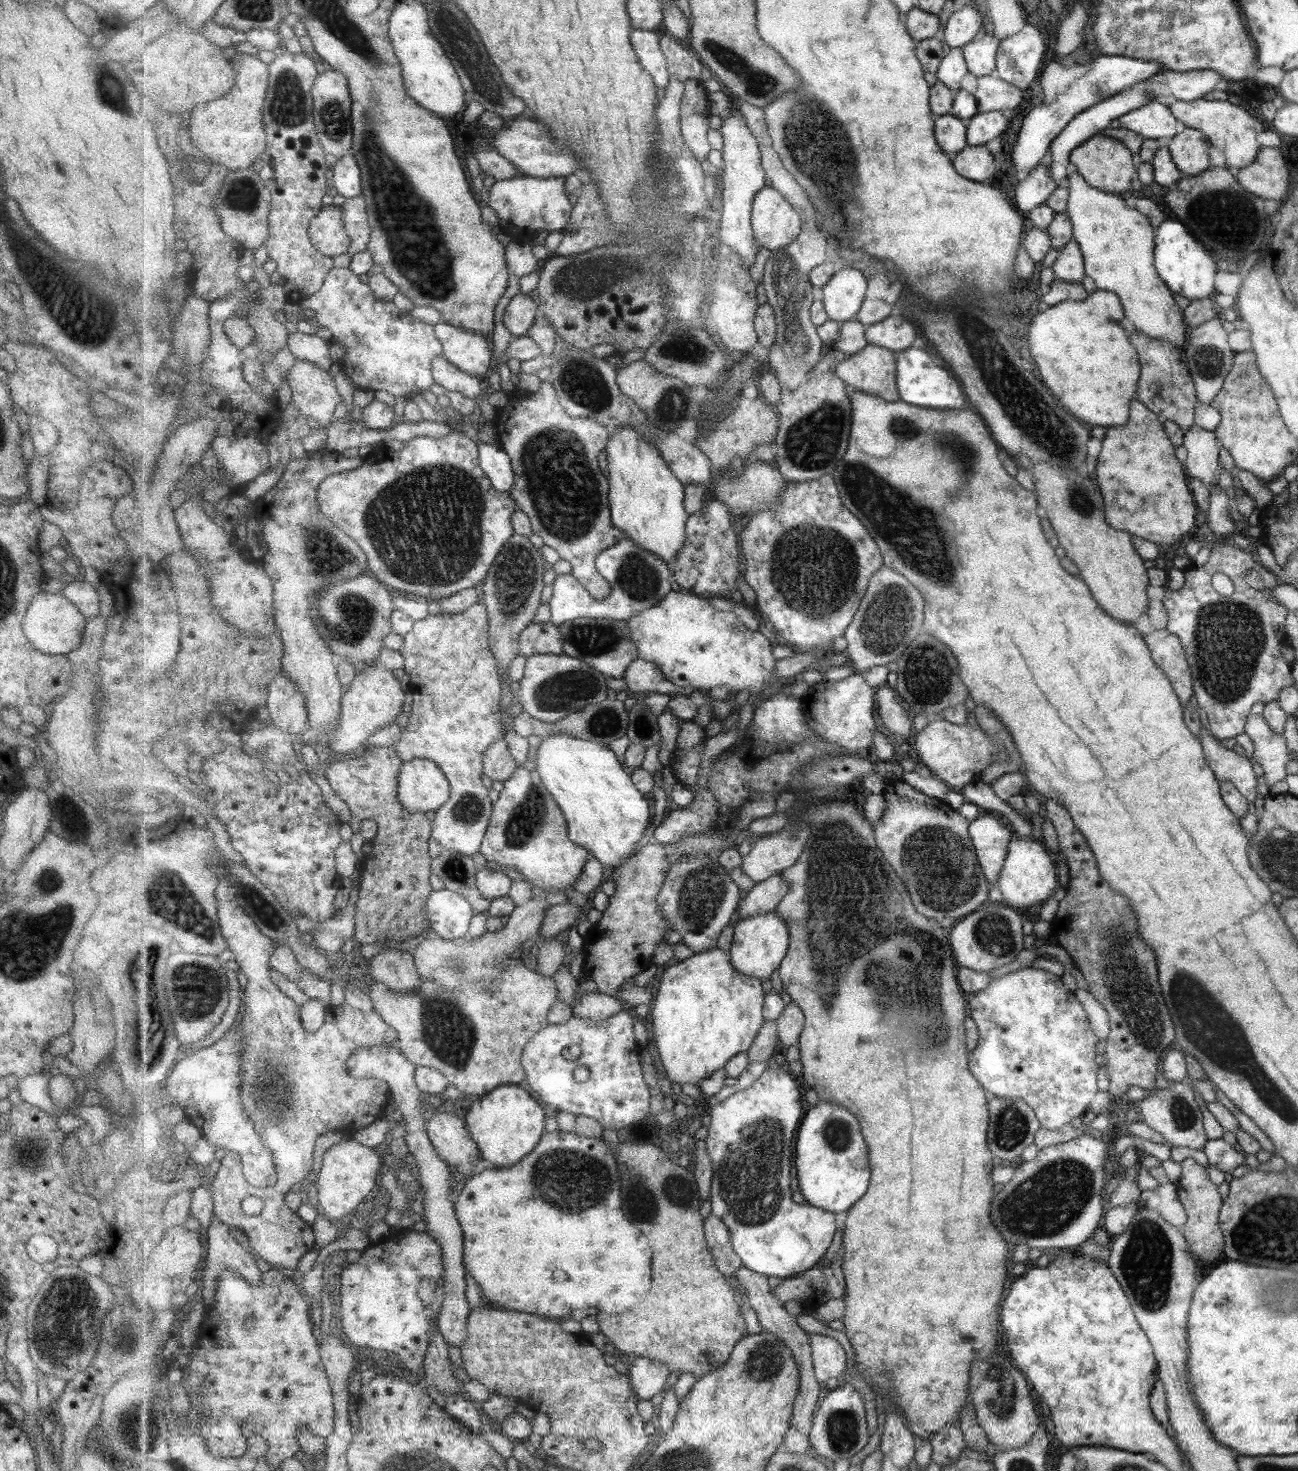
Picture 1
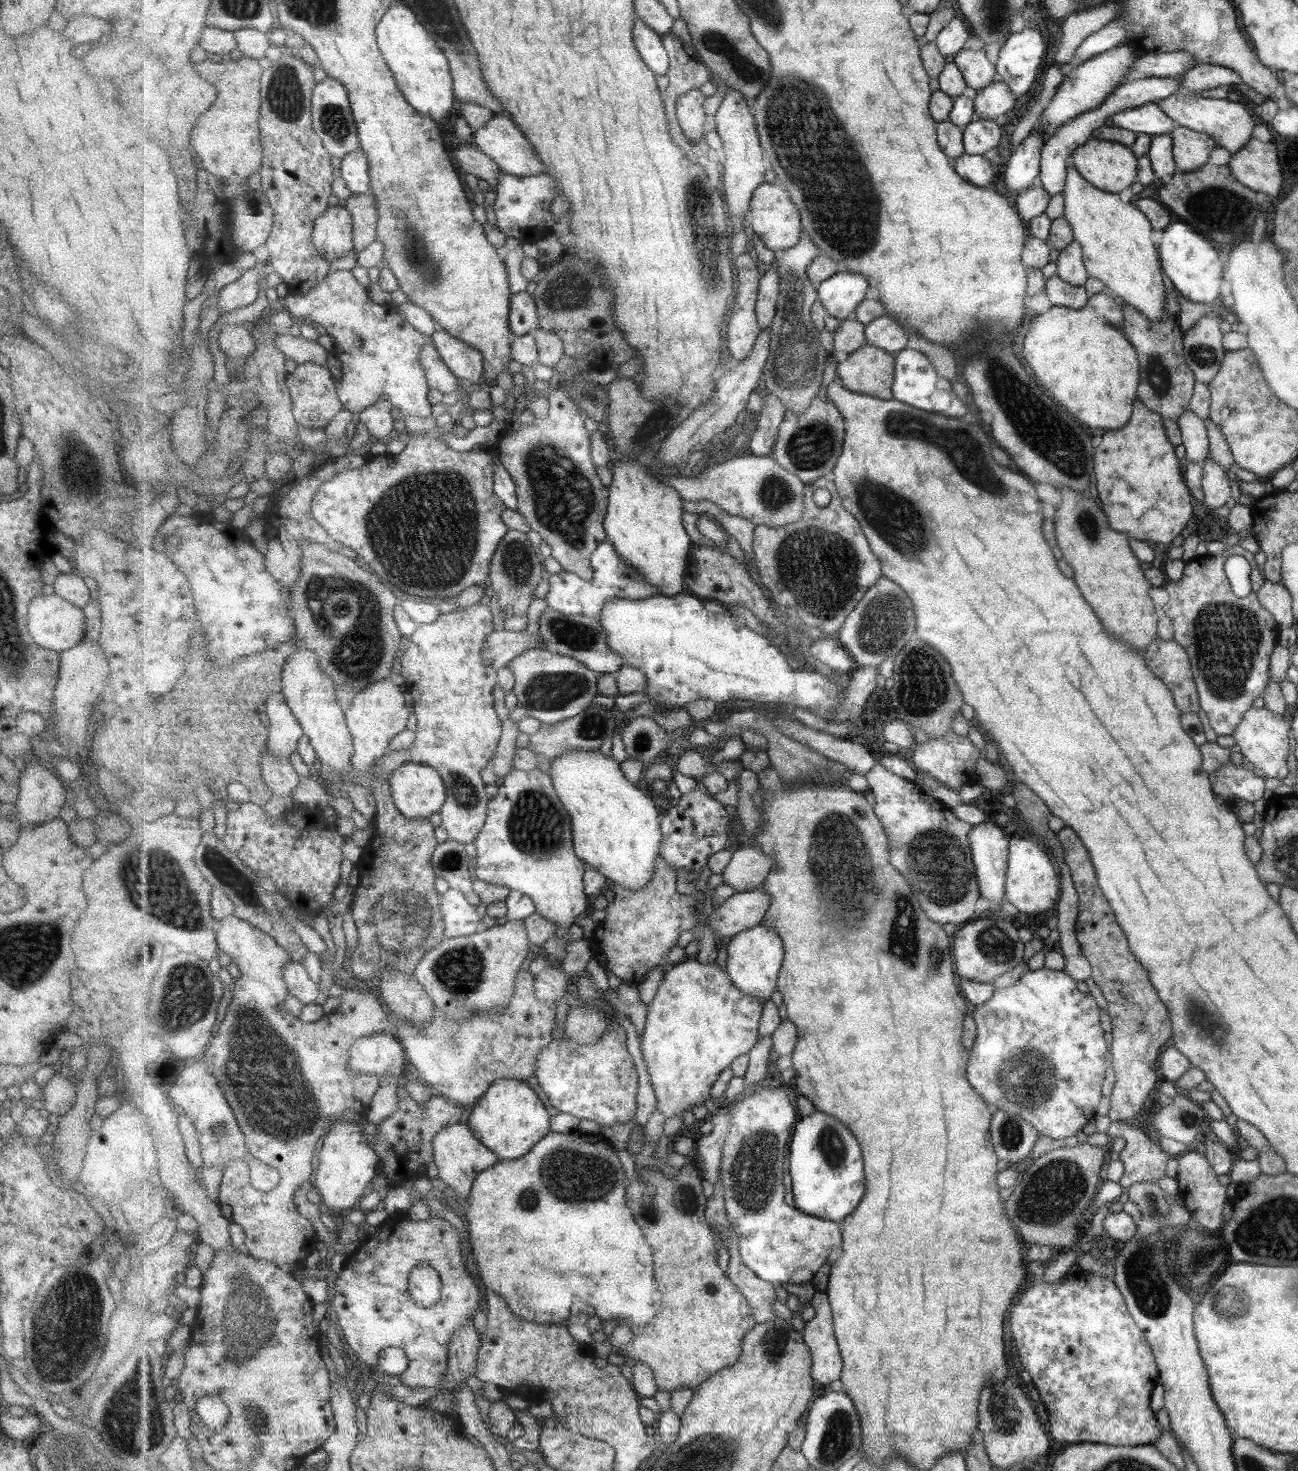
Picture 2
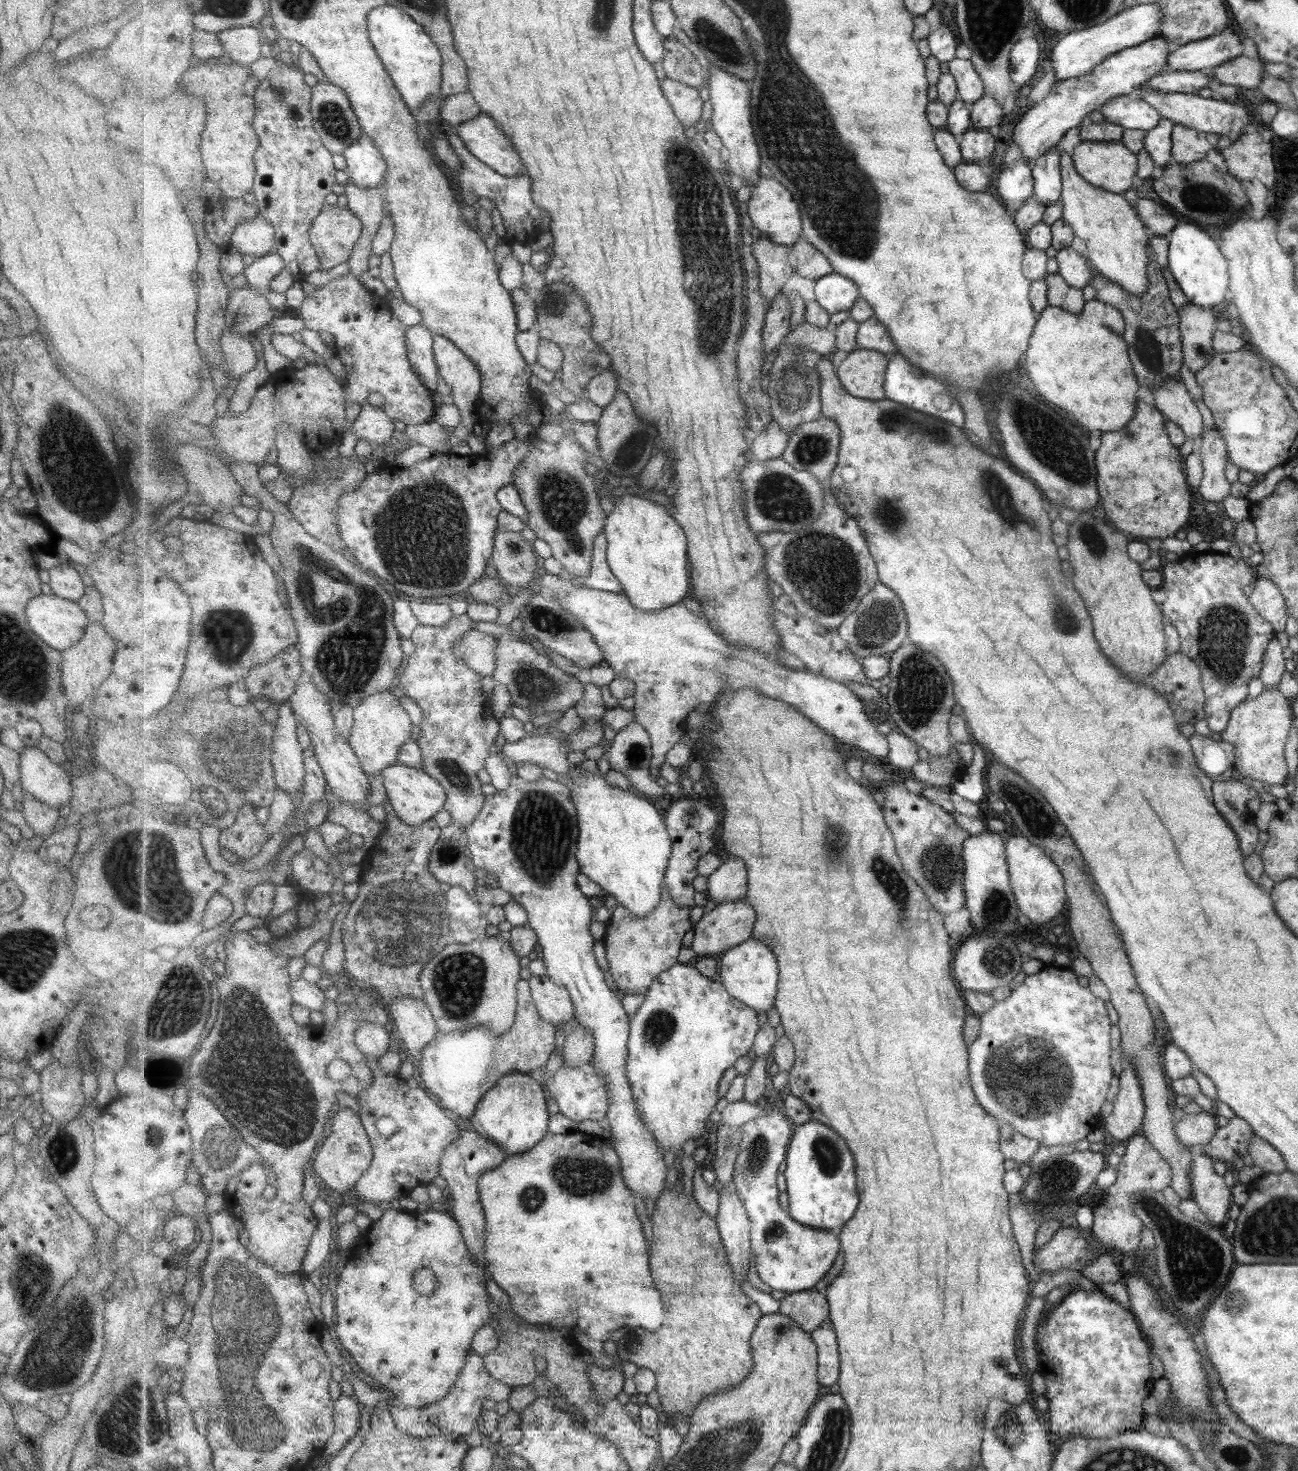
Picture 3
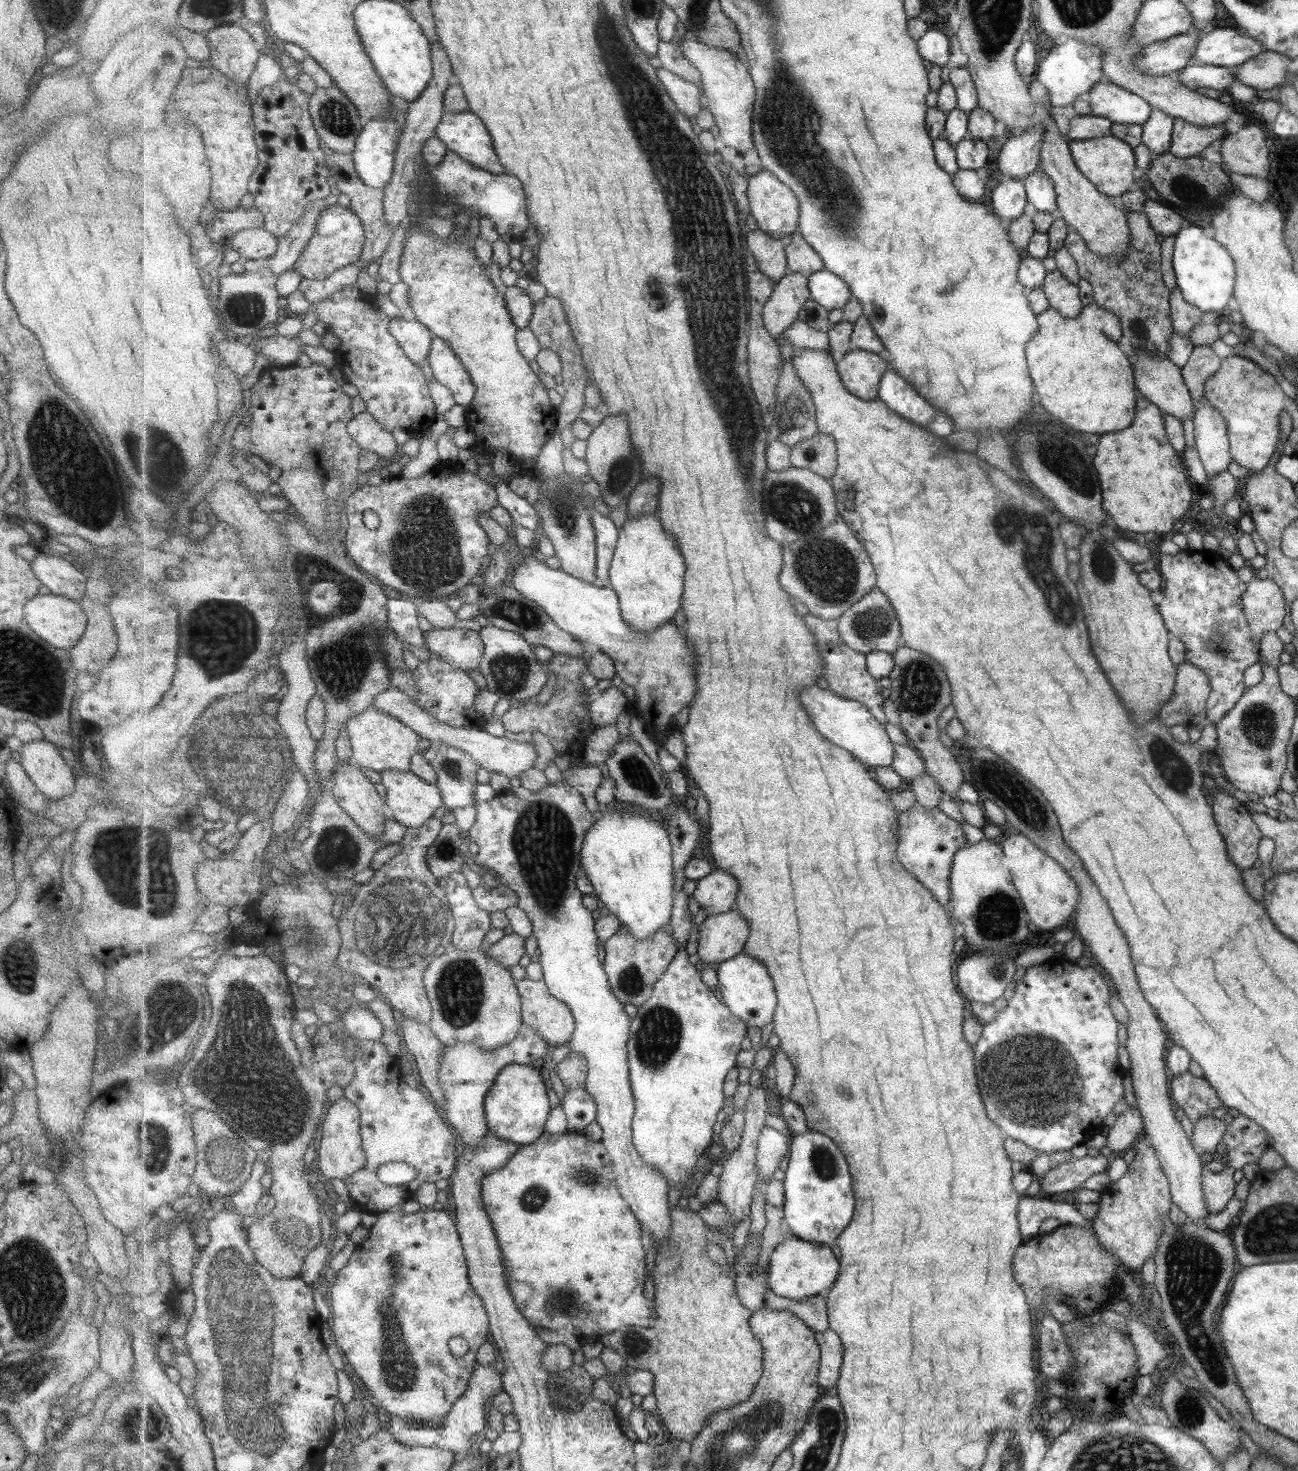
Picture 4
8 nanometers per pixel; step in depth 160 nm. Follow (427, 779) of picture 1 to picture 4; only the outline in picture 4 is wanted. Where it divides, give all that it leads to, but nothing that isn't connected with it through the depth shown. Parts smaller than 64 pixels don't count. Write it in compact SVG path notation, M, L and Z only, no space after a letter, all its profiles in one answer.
M400 770L383 771L381 783L386 788L386 804L392 810L393 818L407 828L422 827L433 819L433 814L439 808L444 806L440 788L437 785L429 784L412 770L409 772L401 772Z

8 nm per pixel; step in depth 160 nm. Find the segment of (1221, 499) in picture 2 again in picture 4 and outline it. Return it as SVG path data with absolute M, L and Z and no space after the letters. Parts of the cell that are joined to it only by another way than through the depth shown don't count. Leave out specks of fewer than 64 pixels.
M1204 397L1194 408L1194 448L1209 478L1225 471L1233 462L1230 457L1229 434L1222 414L1212 408Z

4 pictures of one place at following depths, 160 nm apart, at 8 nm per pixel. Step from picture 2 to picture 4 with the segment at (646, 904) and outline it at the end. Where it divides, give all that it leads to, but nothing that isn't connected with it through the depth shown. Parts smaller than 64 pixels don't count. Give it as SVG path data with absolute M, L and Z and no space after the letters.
M621 925L617 933L605 942L603 963L606 975L611 984L611 991L623 1004L638 1007L654 996L655 985L662 980L662 976L679 952L677 940L669 929L667 927L651 938L639 940L628 927Z

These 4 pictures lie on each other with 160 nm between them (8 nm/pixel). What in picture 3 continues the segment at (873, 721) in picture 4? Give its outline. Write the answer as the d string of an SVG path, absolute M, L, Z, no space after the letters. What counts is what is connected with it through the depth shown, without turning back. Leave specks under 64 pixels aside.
M542 572L540 586L550 588L554 602L564 608L571 616L576 616L580 622L595 637L595 643L601 647L606 661L618 676L633 680L636 684L635 718L650 733L654 747L652 760L652 775L661 776L662 765L666 763L667 753L680 742L684 734L685 720L691 711L701 703L711 703L727 689L743 687L758 688L763 694L792 704L799 712L808 716L827 733L838 738L838 741L857 746L885 762L890 753L890 740L877 730L877 724L871 722L867 716L864 701L851 690L849 685L835 682L826 676L806 671L793 671L785 667L781 661L771 660L765 652L759 652L749 647L731 647L721 633L711 628L706 616L693 613L680 602L669 608L660 608L652 612L639 610L631 604L630 598L623 593L597 590L594 588L574 585L575 578L561 573L559 575Z

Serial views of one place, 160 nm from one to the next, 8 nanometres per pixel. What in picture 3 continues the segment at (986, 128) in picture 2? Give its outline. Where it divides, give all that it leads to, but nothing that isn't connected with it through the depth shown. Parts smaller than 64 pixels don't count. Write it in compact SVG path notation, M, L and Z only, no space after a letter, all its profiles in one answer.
M969 127L962 134L961 142L958 144L962 162L985 164L985 160L988 160L991 152L993 152L995 140L996 138L985 128L973 130Z

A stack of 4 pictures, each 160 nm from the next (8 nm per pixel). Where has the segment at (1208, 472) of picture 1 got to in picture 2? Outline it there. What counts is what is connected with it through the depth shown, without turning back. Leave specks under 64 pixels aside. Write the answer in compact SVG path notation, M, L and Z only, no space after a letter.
M1187 409L1175 422L1178 423L1182 445L1185 447L1183 457L1185 462L1203 464L1209 457L1210 451L1210 442L1203 419Z

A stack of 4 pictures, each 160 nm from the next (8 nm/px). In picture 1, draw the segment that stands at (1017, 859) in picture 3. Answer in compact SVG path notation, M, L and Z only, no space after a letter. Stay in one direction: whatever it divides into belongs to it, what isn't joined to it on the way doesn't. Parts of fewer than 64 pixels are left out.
M1019 836L1015 840L1011 840L1006 864L1002 865L1001 875L996 881L1005 906L1024 910L1029 906L1044 903L1057 886L1055 868L1051 858L1047 856L1045 848L1039 846L1038 842L1027 842L1027 838Z

